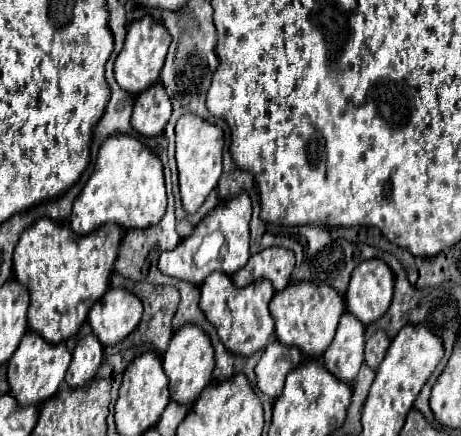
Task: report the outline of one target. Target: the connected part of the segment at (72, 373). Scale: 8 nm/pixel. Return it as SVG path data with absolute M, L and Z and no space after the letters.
M93 334L81 338L73 350L73 360L65 376L65 382L73 388L83 386L97 374L101 366L101 356L103 356L103 346Z

